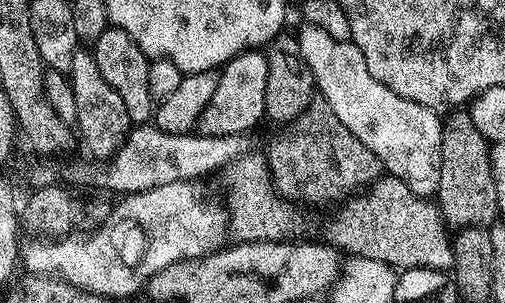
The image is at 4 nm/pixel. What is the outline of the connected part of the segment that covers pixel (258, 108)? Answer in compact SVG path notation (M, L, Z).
M247 50L241 56L235 56L221 69L218 85L212 93L212 102L204 106L200 121L201 135L249 133L250 128L263 123L266 114L264 90L268 90L268 62L265 51Z

